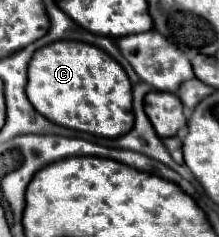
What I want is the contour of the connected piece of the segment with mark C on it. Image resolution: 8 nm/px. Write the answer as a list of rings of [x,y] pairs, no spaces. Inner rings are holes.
[[[76,40],[40,48],[28,66],[28,100],[50,122],[80,132],[118,138],[134,126],[132,84],[124,68],[104,50]]]

